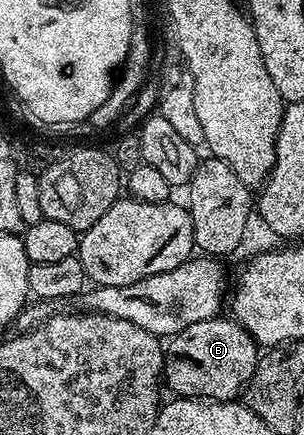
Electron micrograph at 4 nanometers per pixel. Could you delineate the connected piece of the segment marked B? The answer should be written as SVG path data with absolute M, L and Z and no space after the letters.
M215 317L196 321L180 333L169 336L164 347L164 383L182 397L197 397L203 401L234 401L239 398L238 390L245 388L260 358L259 344L232 317Z

